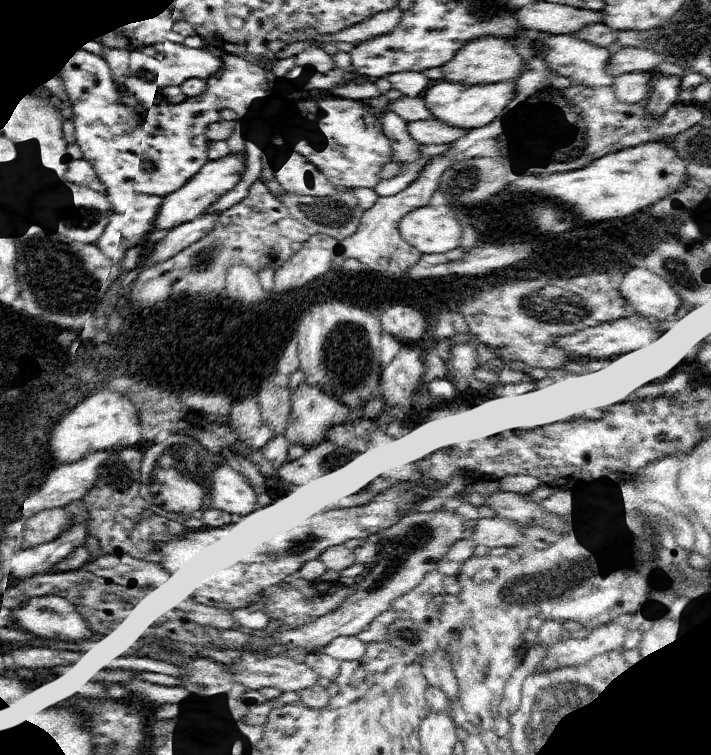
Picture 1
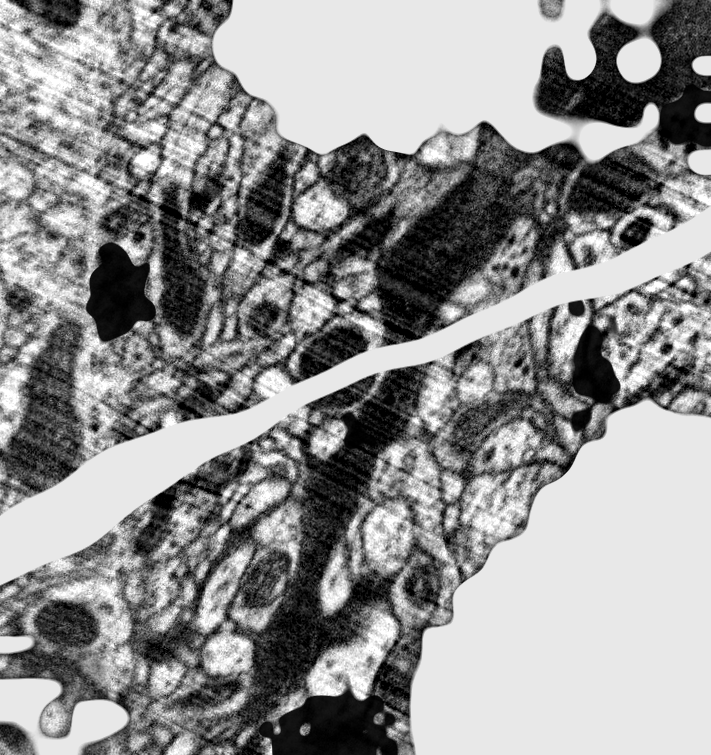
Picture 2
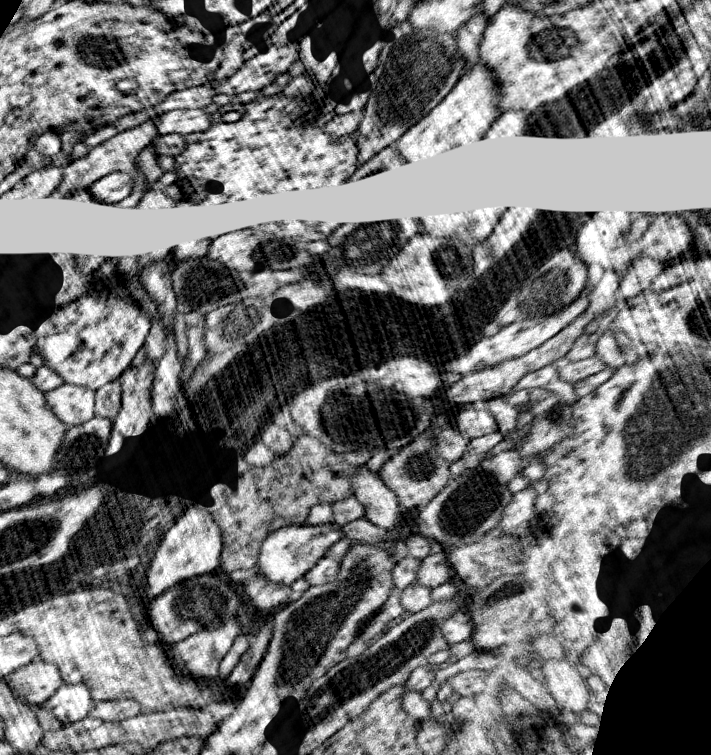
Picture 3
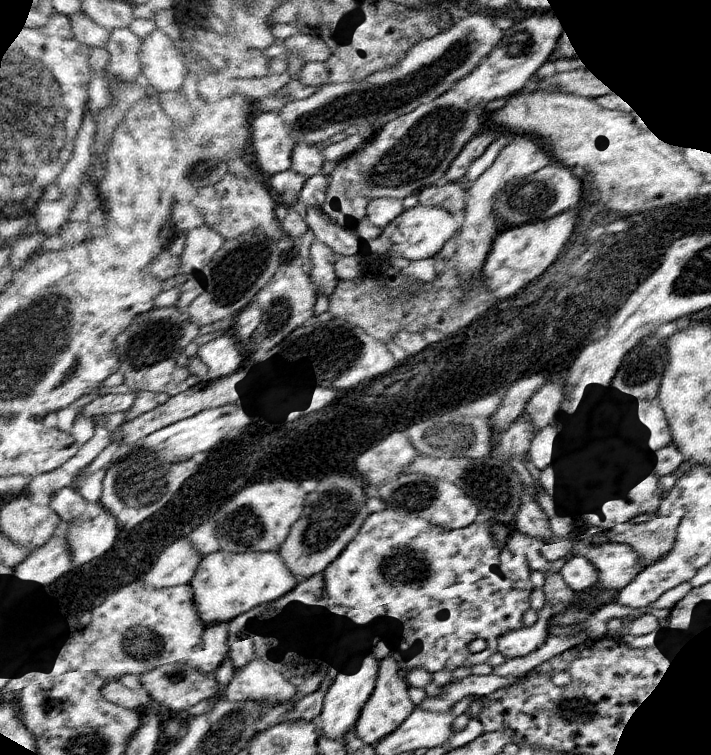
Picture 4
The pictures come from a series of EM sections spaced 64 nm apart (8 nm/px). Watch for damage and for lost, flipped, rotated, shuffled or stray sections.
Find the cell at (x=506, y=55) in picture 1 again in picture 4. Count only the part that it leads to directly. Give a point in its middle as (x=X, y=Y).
(x=390, y=706)

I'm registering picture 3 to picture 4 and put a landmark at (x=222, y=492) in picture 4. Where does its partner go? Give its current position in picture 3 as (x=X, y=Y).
(x=468, y=298)

